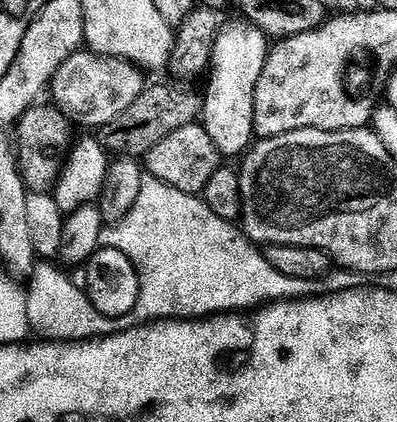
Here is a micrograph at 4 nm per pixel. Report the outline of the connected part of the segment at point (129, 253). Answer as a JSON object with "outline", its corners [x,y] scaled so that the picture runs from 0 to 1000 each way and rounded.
{"outline":[[[363,415],[350,469],[330,507],[300,533],[267,533],[249,555],[247,585],[297,590],[343,633],[353,664],[353,701],[327,744],[292,751],[295,777],[312,787],[350,770],[413,756],[524,754],[534,746],[612,739],[690,718],[708,709],[786,704],[801,678],[791,664],[723,659],[673,621],[665,600],[622,564],[602,576],[594,540],[579,524],[537,507],[509,467],[461,460],[395,422]]]}

